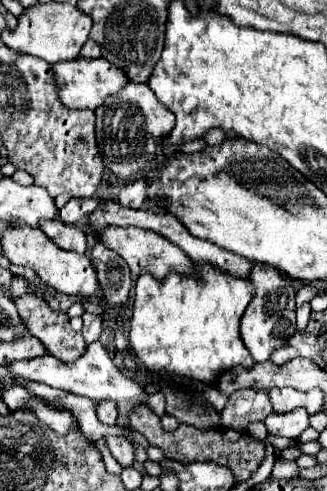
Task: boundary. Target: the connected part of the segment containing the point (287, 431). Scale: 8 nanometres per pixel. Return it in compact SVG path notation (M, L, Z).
M298 408L288 414L270 414L264 424L274 436L298 438L308 428L308 412L304 408Z

